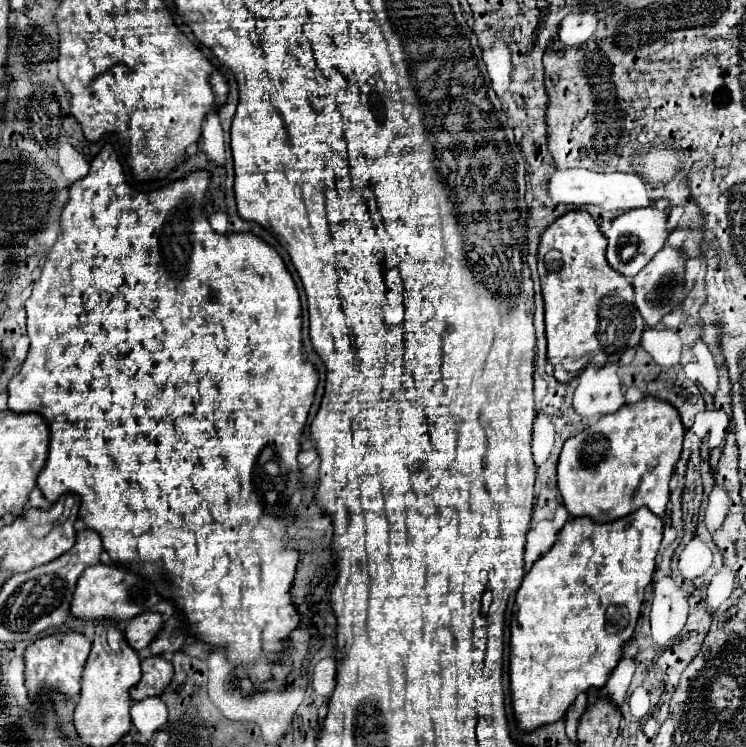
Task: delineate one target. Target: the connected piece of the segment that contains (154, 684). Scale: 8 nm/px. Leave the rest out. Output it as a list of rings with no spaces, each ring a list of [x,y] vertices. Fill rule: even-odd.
[[[150,655],[142,661],[142,679],[138,685],[130,689],[130,697],[134,701],[142,701],[146,697],[160,695],[172,681],[174,667],[162,655]]]

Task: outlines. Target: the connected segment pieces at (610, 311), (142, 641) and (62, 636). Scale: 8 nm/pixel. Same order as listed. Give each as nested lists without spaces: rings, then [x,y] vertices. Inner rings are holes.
[[[568,211],[562,217],[554,219],[550,223],[538,245],[538,273],[540,273],[540,283],[542,283],[542,295],[544,295],[544,309],[546,309],[546,339],[548,339],[548,363],[554,367],[554,375],[560,383],[572,381],[578,373],[566,371],[562,367],[562,359],[580,359],[584,355],[590,355],[590,363],[594,365],[604,365],[608,361],[618,361],[622,351],[630,345],[634,347],[640,341],[640,333],[644,329],[644,321],[634,305],[634,287],[630,281],[616,273],[608,261],[606,261],[606,237],[600,233],[596,221],[586,213],[586,211]],[[550,249],[560,251],[560,269],[548,269],[544,255]],[[600,329],[608,333],[608,341],[600,341]]]
[[[146,611],[146,613],[140,613],[140,617],[134,617],[128,623],[126,639],[136,651],[142,651],[156,639],[156,635],[162,631],[162,627],[164,627],[162,613]]]
[[[68,631],[68,633],[54,633],[46,635],[42,639],[36,639],[26,647],[24,661],[26,661],[26,687],[30,699],[34,699],[38,693],[44,693],[46,689],[56,689],[72,699],[80,693],[82,683],[82,671],[90,653],[92,641],[80,633],[80,631]]]

